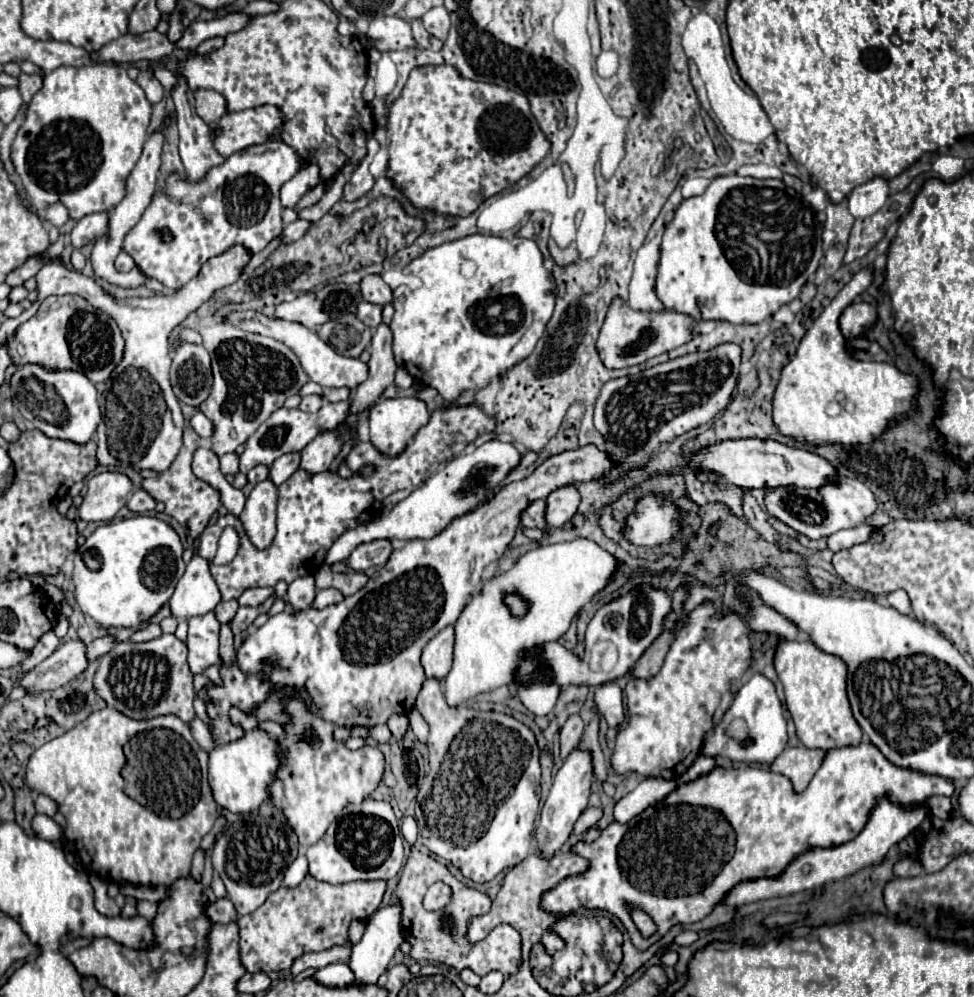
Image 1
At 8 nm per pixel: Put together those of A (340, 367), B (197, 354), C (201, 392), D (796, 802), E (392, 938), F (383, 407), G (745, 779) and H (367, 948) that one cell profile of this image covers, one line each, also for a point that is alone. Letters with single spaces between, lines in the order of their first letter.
A
B C
D G
E H
F

